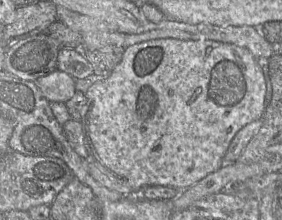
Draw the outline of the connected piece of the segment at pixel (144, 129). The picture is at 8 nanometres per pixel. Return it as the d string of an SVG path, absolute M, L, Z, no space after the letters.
M170 38L131 45L124 50L121 61L110 74L96 80L84 94L86 104L80 123L88 152L88 158L85 160L88 163L94 163L101 172L114 181L114 188L107 189L121 193L124 197L141 197L142 191L155 186L185 190L207 175L219 170L226 163L225 154L236 133L247 124L262 118L266 108L265 93L266 84L259 63L245 48L212 40L192 41Z

